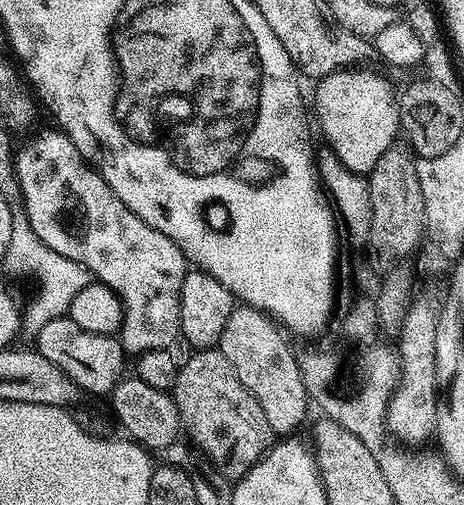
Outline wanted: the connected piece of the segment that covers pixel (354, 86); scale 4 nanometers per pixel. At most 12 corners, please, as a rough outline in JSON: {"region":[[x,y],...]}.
{"region":[[350,68],[316,83],[324,141],[370,174],[394,147],[398,95]]}

